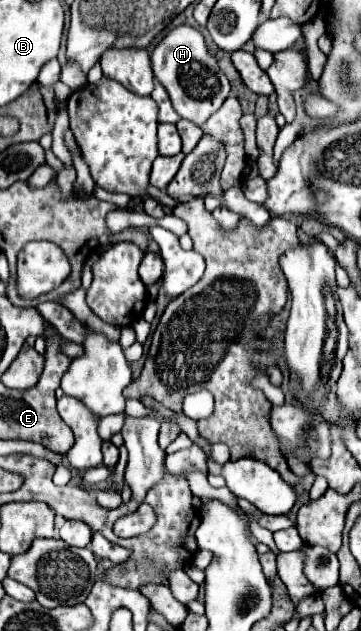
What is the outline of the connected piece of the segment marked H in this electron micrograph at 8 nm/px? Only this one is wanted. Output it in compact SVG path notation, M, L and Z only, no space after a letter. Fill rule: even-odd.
M180 25L176 29L172 29L156 45L150 61L152 61L154 77L166 87L176 113L182 119L196 123L198 127L202 127L206 123L206 119L216 109L220 109L220 105L230 95L230 83L228 83L226 75L218 69L216 59L208 53L204 37L198 29L192 29L188 25Z

